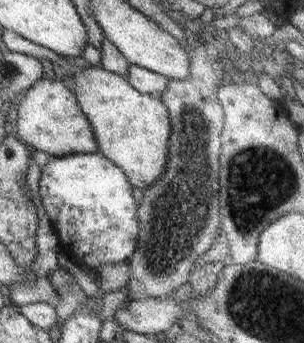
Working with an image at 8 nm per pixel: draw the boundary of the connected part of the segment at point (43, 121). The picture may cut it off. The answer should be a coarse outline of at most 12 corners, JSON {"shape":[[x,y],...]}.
{"shape":[[40,79],[17,110],[17,136],[53,157],[99,153],[76,95]]}

